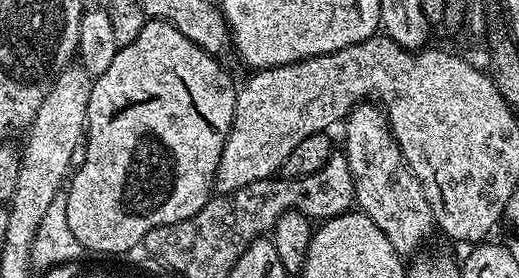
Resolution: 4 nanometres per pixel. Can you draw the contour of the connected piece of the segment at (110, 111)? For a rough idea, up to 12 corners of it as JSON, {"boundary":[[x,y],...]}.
{"boundary":[[166,20],[96,73],[67,226],[129,252],[209,201],[237,109]]}

